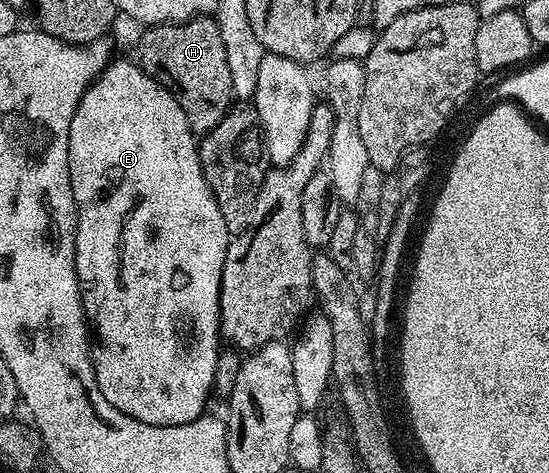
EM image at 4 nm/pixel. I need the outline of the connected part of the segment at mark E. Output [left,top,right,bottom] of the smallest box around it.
[68,59,230,426]

